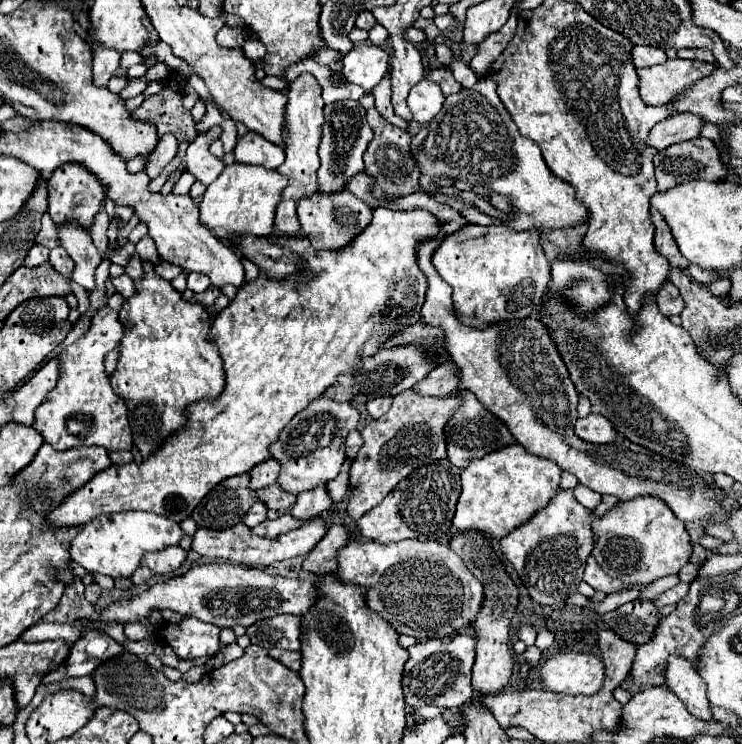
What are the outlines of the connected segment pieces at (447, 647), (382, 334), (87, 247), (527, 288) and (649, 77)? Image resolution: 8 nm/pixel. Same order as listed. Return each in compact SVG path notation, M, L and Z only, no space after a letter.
M454 635L448 639L430 639L424 643L416 643L408 647L410 659L404 665L402 689L406 705L424 707L424 705L440 705L454 709L454 703L468 701L472 697L470 673L474 665L474 637L472 635Z
M376 207L372 223L344 249L316 251L306 237L272 237L278 245L298 253L306 261L306 269L286 281L270 281L264 273L256 281L244 283L236 299L212 323L208 341L216 343L224 363L226 385L220 397L212 401L198 401L186 409L186 425L180 433L172 433L152 457L140 463L110 465L96 473L86 485L70 493L54 511L48 513L50 527L82 527L90 519L112 511L154 511L170 521L184 521L190 517L200 499L220 481L248 473L254 465L270 457L268 445L274 443L284 425L300 413L312 399L336 383L340 373L352 373L364 357L374 355L384 343L408 325L420 321L420 307L428 281L418 267L416 247L440 235L440 221L426 209L394 211Z
M66 223L64 227L58 227L58 235L60 245L68 251L68 255L76 263L72 271L72 281L76 281L88 291L94 289L94 271L104 259L110 259L110 253L98 251L96 245L92 243L90 233L76 223Z
M464 231L444 237L432 255L438 275L452 287L456 317L474 329L496 321L524 319L542 301L550 283L550 263L540 247L540 231L508 231L504 241L488 241L486 235L460 241Z
M668 59L666 63L636 69L640 79L640 97L646 105L666 105L676 93L710 75L716 67L704 61Z

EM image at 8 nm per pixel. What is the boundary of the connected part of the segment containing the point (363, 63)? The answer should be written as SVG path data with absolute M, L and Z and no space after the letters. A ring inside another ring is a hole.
M354 45L344 55L344 77L370 91L388 73L388 53L378 45Z

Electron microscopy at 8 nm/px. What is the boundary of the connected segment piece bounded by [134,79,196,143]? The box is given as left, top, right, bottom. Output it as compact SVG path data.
M166 79L162 91L148 97L136 111L134 117L142 121L150 121L158 127L158 135L174 133L176 139L182 143L184 139L196 139L196 127L192 121L190 111L182 105L184 87L176 79Z

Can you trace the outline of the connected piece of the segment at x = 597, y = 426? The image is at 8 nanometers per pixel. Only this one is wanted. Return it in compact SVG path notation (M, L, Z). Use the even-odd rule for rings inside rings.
M590 413L588 417L578 419L574 425L574 431L580 439L584 439L588 443L598 443L598 445L612 443L618 435L606 417L596 415L596 413Z

